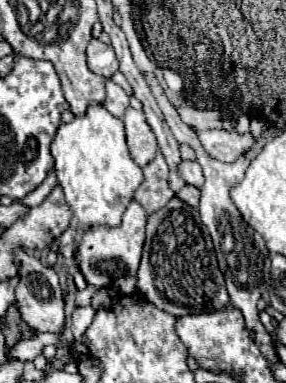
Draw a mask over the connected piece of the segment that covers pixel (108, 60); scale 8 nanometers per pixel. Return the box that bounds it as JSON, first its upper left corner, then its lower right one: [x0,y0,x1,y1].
[87,39,119,77]

